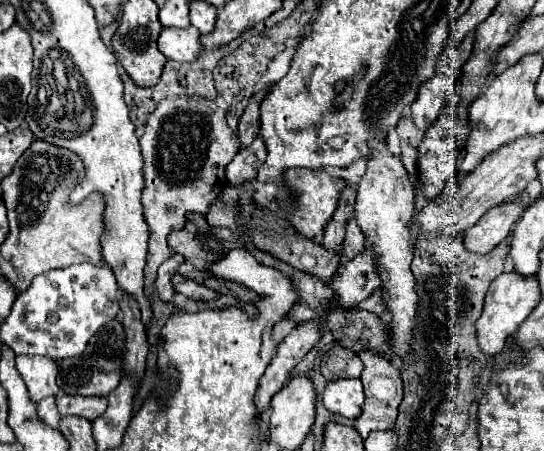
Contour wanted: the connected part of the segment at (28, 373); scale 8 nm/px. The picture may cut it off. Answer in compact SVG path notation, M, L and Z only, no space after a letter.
M16 357L16 367L28 387L30 399L40 401L58 393L56 373L58 365L48 357Z

